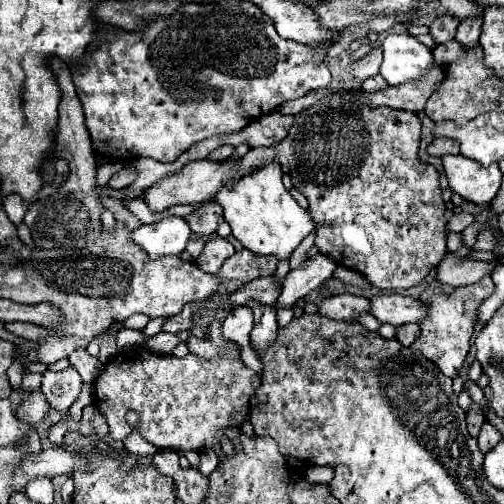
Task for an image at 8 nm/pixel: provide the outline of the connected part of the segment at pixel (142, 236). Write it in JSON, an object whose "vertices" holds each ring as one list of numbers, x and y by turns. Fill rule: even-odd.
{"vertices":[[168,216,158,224,142,224,132,230,130,238,148,254,150,260,156,260,162,256,180,254,190,240,190,228,184,218]]}

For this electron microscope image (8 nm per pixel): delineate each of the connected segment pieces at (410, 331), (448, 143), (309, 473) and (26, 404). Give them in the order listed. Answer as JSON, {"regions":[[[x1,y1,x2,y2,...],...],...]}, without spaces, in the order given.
{"regions":[[[406,324,406,326,398,328,396,338,398,338,404,346,410,346,410,344,418,338,418,334,420,334,420,324]],[[440,136,440,138,434,138,434,142,428,146,428,154,432,156,444,156,444,154,458,154,458,140,452,140,452,138,446,138,446,136]],[[310,466,306,470,306,480,316,484,328,484,334,476,334,470,330,466]],[[32,390,24,394,20,406,16,408,16,418,34,428,38,422,46,420,48,412,50,412,50,404,42,394,42,390]]]}

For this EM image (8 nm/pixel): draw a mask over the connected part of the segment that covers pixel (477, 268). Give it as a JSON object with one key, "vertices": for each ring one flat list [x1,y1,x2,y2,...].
{"vertices":[[448,252,438,264,436,280,440,284,450,284,454,288,468,286,478,282,482,276,488,276,494,270,494,266,496,266,494,262,482,262,470,256,456,256]]}

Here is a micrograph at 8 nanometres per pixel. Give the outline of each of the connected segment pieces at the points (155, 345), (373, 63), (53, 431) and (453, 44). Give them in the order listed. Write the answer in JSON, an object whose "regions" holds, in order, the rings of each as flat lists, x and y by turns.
{"regions":[[[162,331,148,339,146,348,156,354,170,354,180,342,176,334]],[[376,46,368,56,364,56,362,60,354,62,352,66,352,72,358,80,364,80,364,78,370,78,370,76,376,76,378,70,380,70,380,64,382,64,382,48]],[[62,420,62,422,58,422,58,424,54,424,54,426,50,428,50,432,48,432,48,440,60,446,60,444,64,442,66,434,68,434,68,424,66,424,66,420]],[[456,40,448,41,438,45,433,50,434,60,437,64,446,64,464,57,463,46]]]}

